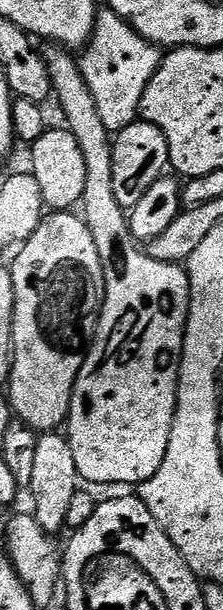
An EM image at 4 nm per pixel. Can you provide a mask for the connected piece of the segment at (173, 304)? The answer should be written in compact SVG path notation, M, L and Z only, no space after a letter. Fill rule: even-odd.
M55 43L49 44L47 48L43 50L42 56L50 71L54 101L60 104L68 120L65 121L66 128L74 135L74 139L78 139L78 147L82 147L82 159L86 159L82 216L88 224L90 235L94 235L106 275L100 322L96 328L96 338L85 352L76 386L72 389L66 436L74 451L74 463L78 463L78 471L85 482L143 486L158 471L158 467L162 467L166 459L166 447L170 443L192 288L187 268L183 264L154 259L132 236L128 213L118 203L118 195L114 195L113 134L109 133L106 123L102 123L102 115L98 115L98 103L94 103L94 95L90 95L90 87L82 75L77 58L67 48Z

